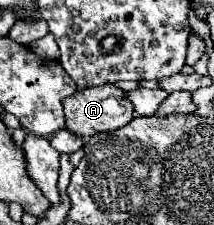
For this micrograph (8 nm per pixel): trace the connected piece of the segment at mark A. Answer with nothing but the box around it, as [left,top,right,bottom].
[64,85,134,137]

